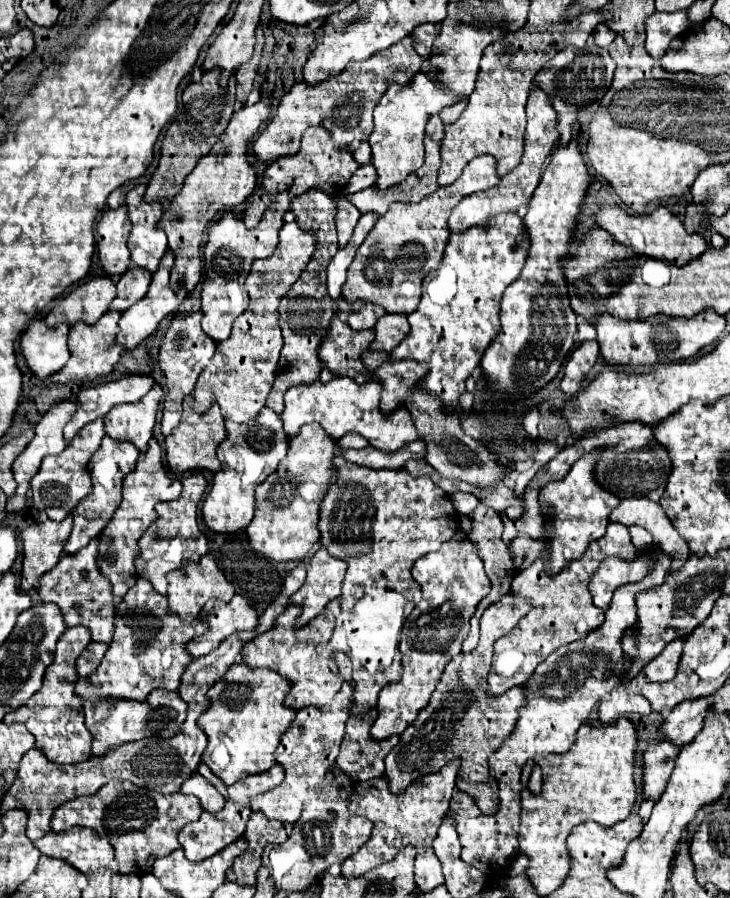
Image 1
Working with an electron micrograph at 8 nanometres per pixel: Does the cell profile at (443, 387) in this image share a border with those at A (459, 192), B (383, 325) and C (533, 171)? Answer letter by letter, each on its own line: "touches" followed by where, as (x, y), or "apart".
A: touches (427, 273)
B: touches (397, 345)
C: touches (485, 223)

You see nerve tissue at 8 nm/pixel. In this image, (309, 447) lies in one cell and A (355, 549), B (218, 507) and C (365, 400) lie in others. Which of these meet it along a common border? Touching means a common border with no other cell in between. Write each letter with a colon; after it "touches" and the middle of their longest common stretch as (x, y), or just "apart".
A: touches (325, 495)
B: touches (263, 481)
C: touches (318, 425)

